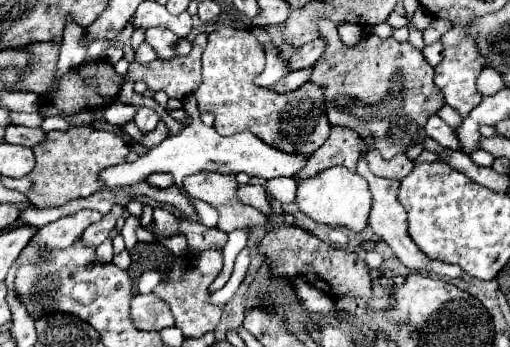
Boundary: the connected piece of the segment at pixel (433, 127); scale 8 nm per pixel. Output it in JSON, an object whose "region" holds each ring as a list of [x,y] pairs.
{"region":[[[432,116],[426,124],[426,134],[428,138],[432,138],[434,142],[438,142],[442,148],[448,150],[462,150],[462,144],[456,136],[456,132],[440,118],[440,116]]]}

